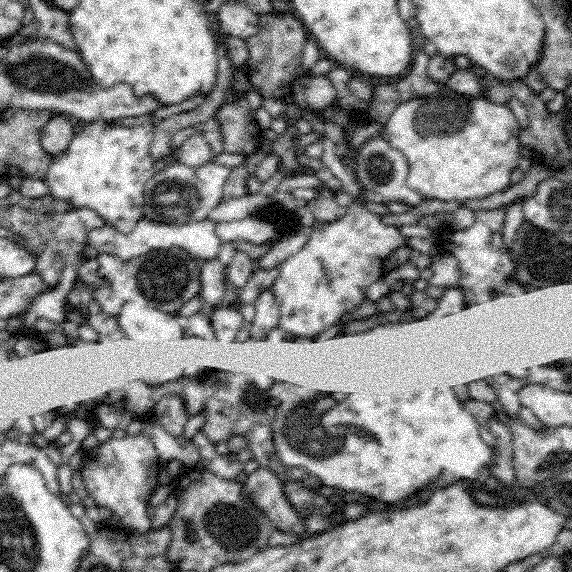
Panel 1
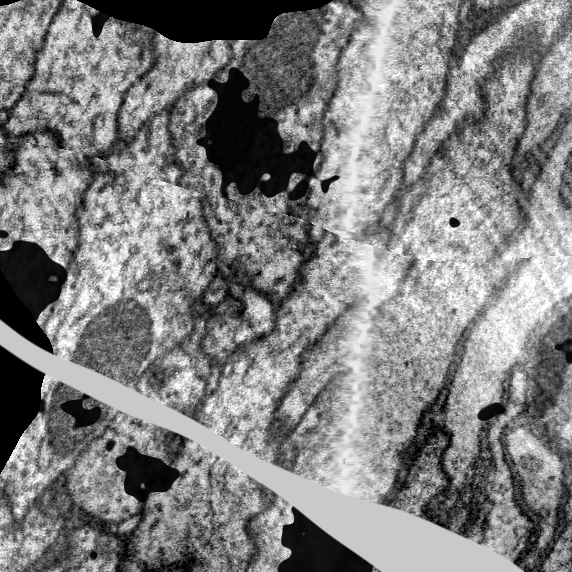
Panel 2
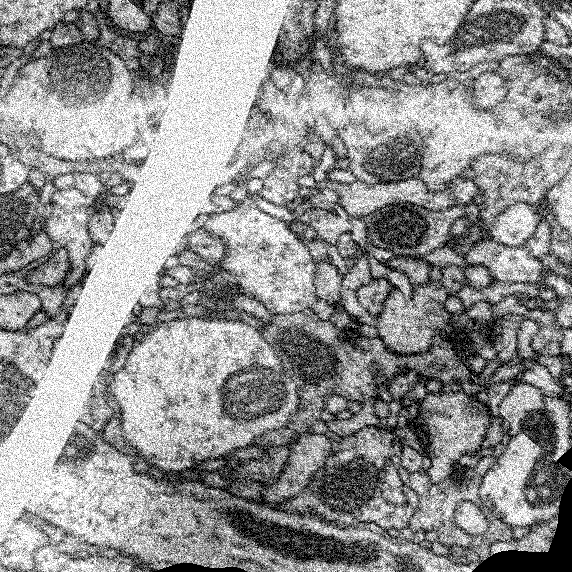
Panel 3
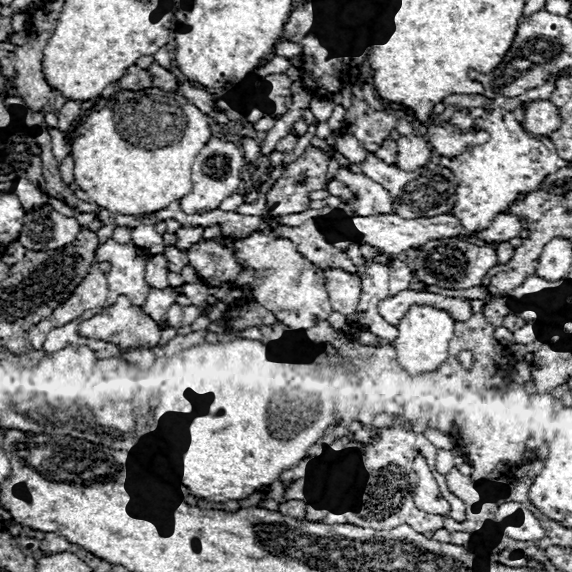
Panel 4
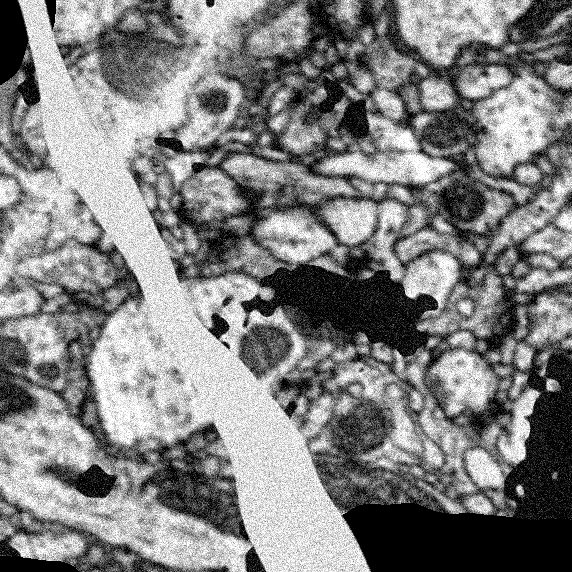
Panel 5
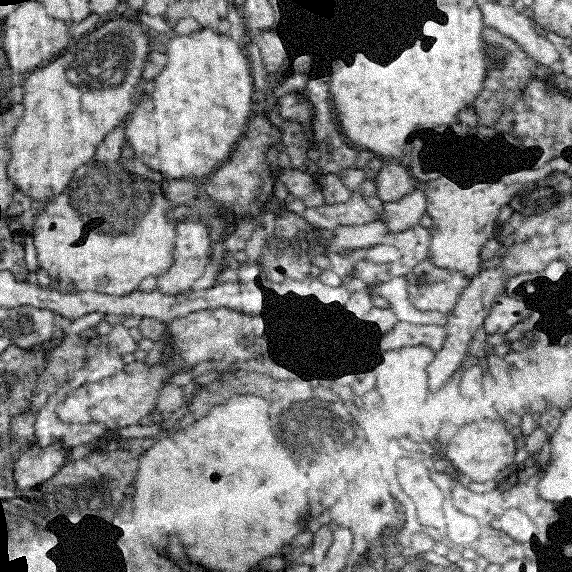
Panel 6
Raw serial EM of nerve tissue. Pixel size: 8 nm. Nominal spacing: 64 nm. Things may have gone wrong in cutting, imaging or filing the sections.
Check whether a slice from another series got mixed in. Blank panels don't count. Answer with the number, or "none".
2

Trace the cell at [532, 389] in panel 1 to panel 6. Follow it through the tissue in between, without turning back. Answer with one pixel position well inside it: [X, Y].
[37, 465]

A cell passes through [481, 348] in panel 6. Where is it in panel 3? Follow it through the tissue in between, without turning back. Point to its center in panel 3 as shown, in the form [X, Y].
[453, 277]

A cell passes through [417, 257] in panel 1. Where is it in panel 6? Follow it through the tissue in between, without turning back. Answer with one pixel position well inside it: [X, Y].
[153, 330]

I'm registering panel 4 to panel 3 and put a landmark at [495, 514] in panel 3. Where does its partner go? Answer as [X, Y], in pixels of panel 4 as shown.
[548, 520]

